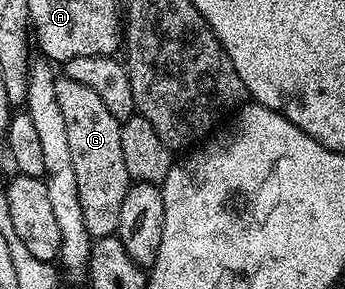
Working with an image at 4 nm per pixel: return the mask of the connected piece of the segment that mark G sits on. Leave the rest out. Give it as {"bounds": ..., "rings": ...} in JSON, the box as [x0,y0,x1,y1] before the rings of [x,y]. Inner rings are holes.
{"bounds":[56,74,132,238],"rings":[[[64,74],[56,79],[56,102],[60,102],[64,126],[68,130],[68,150],[72,150],[76,190],[80,190],[87,232],[91,238],[115,235],[120,222],[120,206],[124,206],[126,191],[132,183],[121,150],[121,123],[93,90],[80,86],[80,82],[72,82],[72,78]]]}

